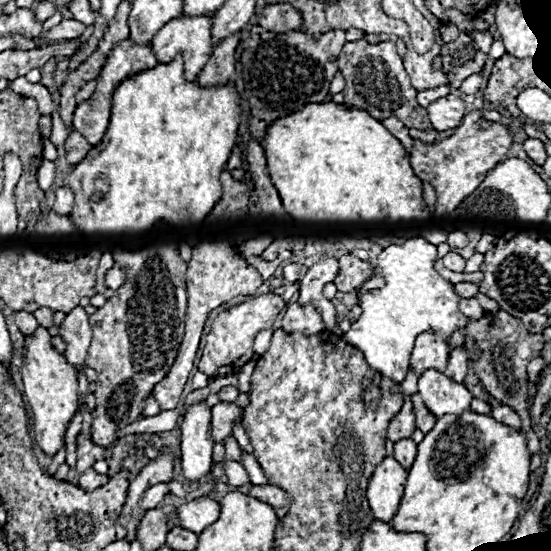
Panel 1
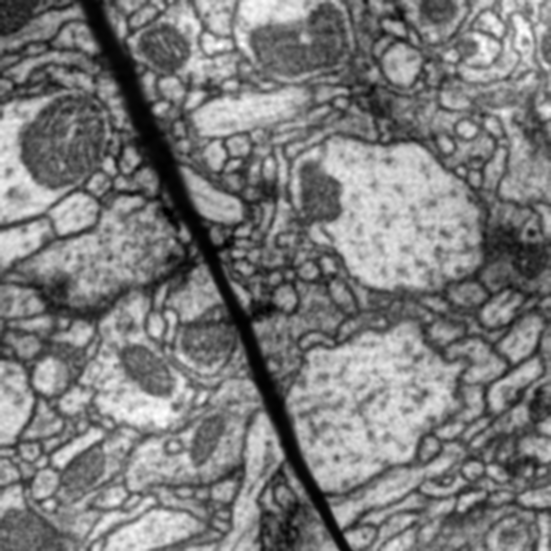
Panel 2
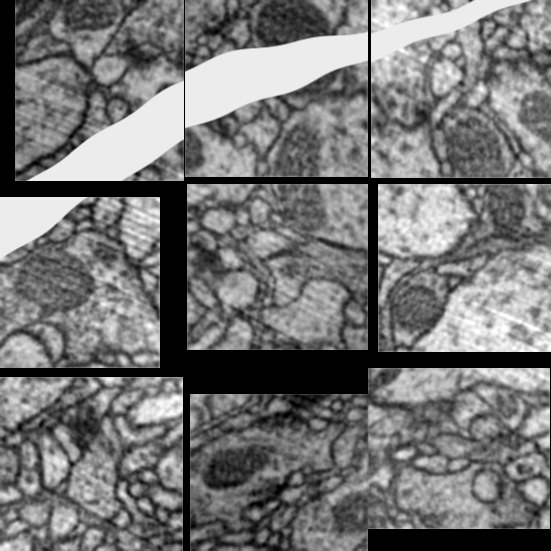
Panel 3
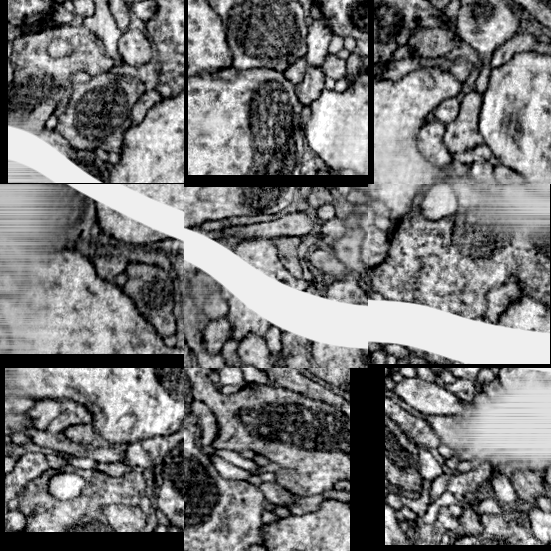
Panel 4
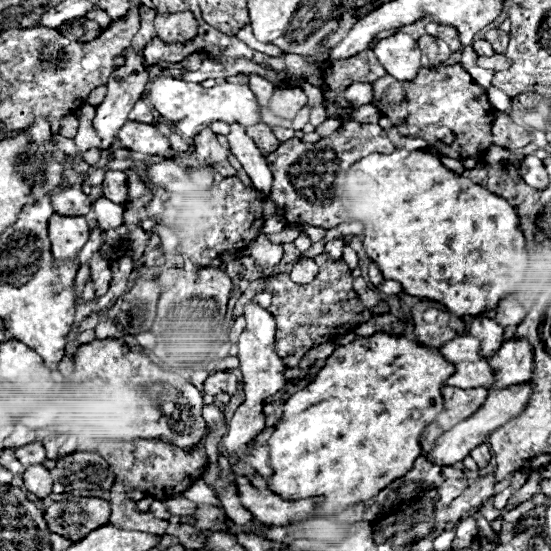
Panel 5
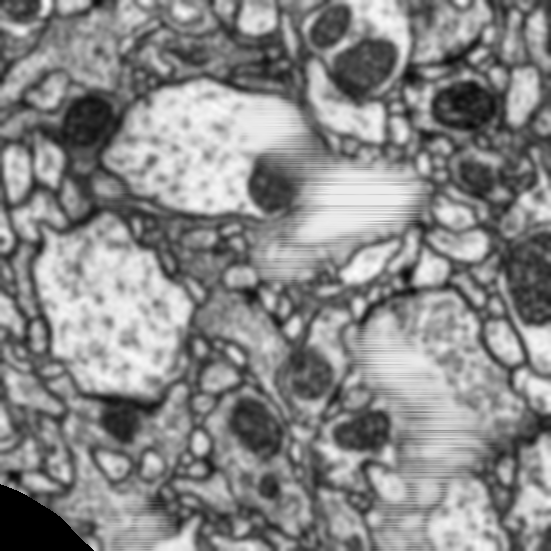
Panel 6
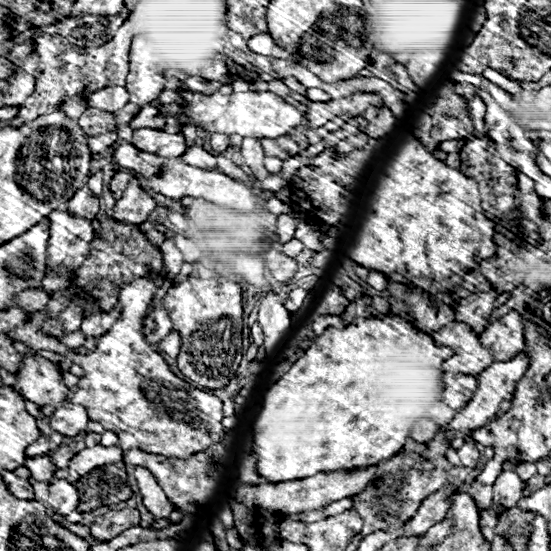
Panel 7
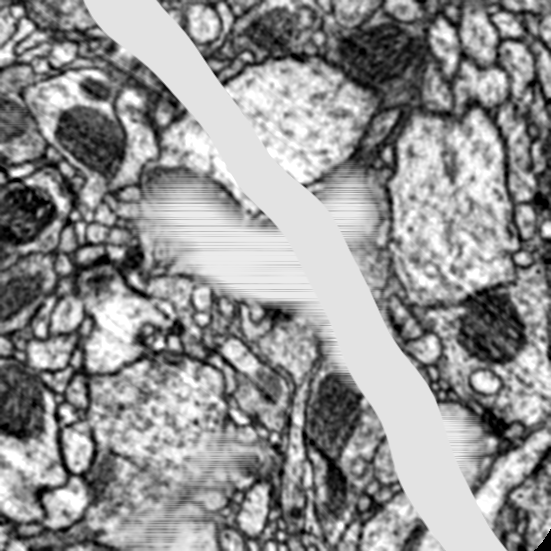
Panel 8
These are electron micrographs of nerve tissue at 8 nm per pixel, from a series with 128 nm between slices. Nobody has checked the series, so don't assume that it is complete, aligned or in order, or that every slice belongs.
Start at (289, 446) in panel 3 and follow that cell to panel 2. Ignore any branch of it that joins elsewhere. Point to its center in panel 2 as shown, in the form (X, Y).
(212, 447)

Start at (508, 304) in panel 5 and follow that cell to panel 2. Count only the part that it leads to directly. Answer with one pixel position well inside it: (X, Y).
(469, 293)

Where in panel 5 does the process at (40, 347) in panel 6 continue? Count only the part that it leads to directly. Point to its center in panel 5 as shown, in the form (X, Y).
(431, 435)

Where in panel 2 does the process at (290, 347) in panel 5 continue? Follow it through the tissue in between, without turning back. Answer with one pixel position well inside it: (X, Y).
(268, 334)

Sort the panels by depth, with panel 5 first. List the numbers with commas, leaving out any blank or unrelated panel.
5, 7, 2, 6, 8, 1, 4, 3

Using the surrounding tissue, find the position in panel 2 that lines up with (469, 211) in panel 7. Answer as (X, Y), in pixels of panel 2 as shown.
(481, 231)

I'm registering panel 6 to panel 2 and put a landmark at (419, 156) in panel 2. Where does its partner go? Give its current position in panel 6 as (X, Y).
(200, 92)

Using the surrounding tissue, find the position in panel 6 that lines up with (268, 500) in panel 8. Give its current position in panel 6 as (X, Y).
(357, 472)

